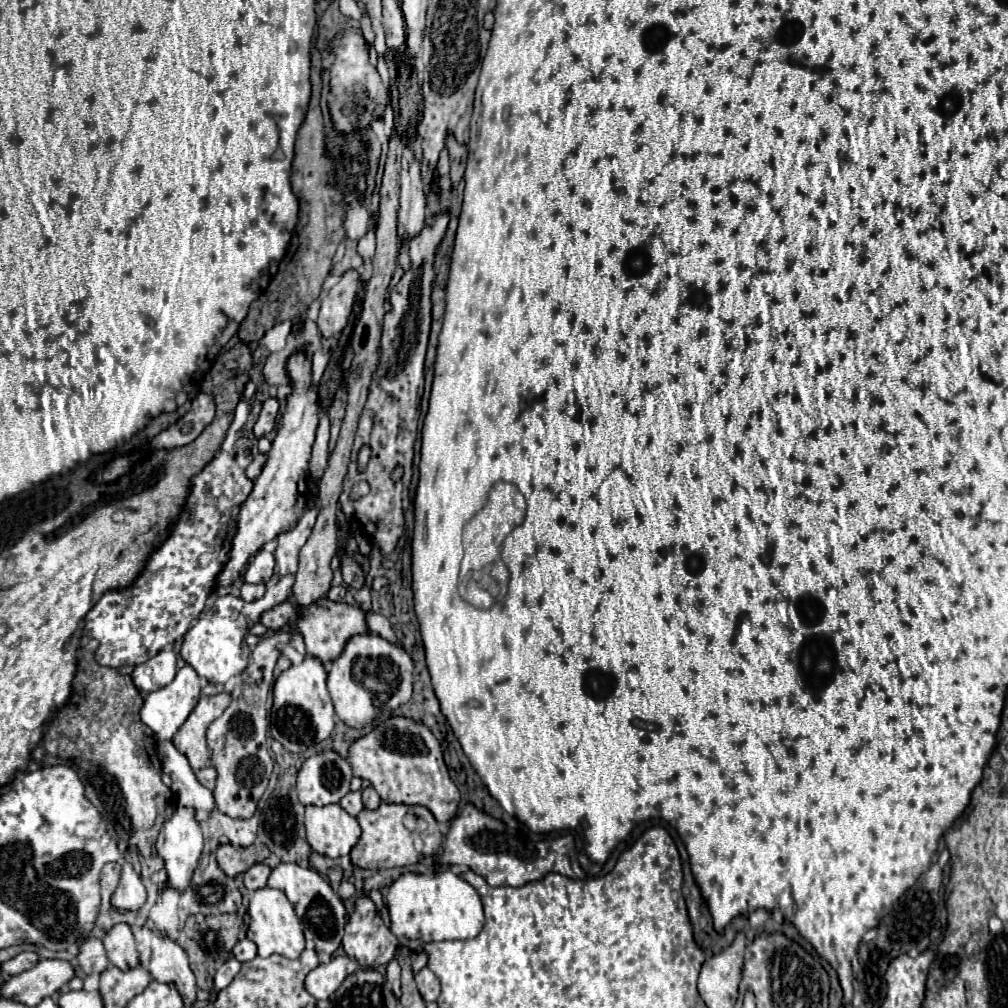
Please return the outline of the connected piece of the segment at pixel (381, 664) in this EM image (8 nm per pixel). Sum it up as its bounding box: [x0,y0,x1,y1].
[328,635,412,729]

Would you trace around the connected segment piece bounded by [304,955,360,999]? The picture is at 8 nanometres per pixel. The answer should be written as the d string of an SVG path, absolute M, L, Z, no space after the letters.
M336 955L332 957L328 963L318 965L316 969L312 969L306 975L306 991L314 997L314 999L328 999L338 987L340 983L354 971L358 971L358 963L346 955Z

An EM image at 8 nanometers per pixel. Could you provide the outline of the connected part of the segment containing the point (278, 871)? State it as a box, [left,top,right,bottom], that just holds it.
[268,863,346,955]

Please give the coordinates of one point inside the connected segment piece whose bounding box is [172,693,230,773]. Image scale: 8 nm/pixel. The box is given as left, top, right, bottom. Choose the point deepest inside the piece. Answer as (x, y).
(190, 741)

